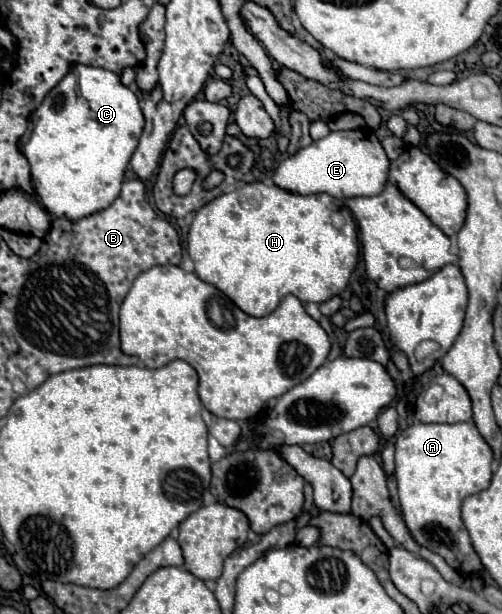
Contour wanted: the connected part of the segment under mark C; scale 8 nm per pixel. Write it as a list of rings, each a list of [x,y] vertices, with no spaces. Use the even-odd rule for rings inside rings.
[[[72,65],[70,73],[34,111],[34,129],[22,147],[32,167],[32,185],[48,213],[82,219],[120,195],[122,179],[144,127],[138,97],[120,83],[120,75],[90,65]]]

